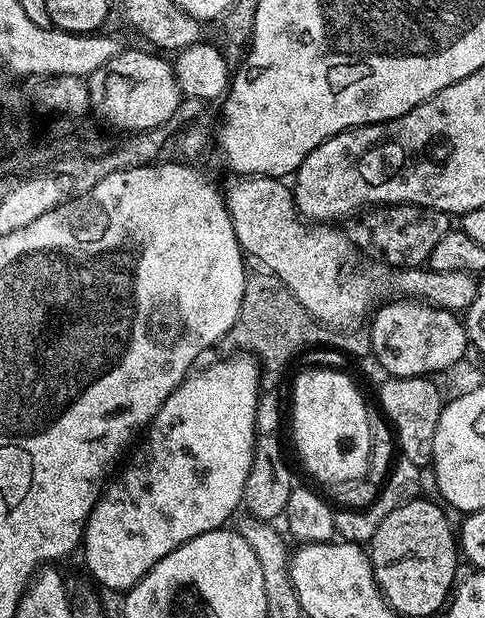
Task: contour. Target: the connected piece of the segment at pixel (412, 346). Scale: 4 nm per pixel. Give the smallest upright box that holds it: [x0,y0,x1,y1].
[367,297,469,379]

